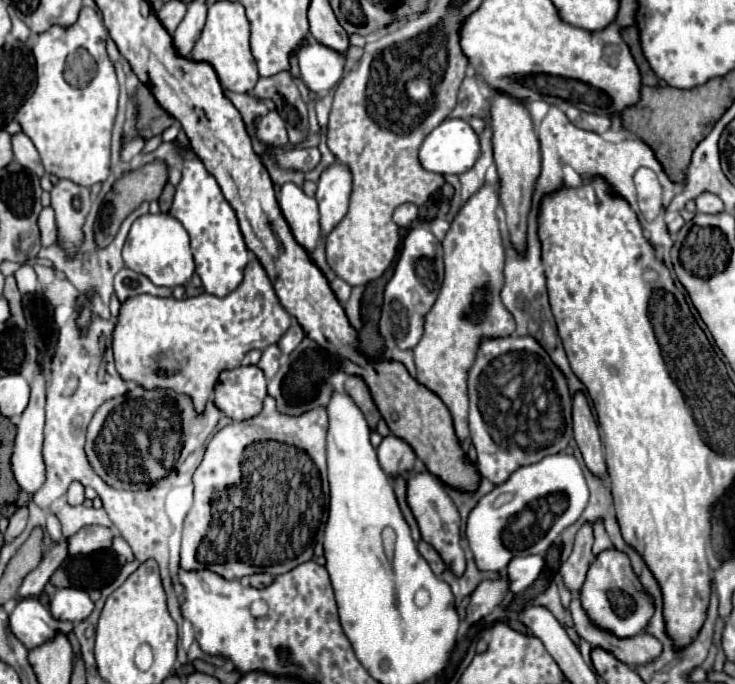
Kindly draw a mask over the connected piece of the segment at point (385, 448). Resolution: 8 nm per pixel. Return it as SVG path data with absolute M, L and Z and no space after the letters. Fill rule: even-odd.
M394 434L382 438L382 444L376 448L376 452L378 452L380 466L388 476L406 474L414 468L414 460L416 460L414 450L410 448L408 442L404 442Z

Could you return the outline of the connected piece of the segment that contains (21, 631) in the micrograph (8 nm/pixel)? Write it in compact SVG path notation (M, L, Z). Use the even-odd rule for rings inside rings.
M26 598L18 602L14 612L10 614L10 630L28 650L32 650L52 640L58 632L72 632L72 624L54 620L48 608L42 606L38 598Z

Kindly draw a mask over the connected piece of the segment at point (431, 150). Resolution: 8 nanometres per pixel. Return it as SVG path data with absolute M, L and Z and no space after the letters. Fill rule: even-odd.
M446 118L426 136L420 148L422 166L438 174L462 174L474 166L478 156L478 134L460 118Z

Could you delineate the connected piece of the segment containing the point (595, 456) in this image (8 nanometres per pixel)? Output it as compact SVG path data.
M576 392L572 398L572 424L574 424L574 440L582 452L586 466L596 474L606 474L606 464L602 456L602 444L598 438L598 426L588 406L584 392Z

